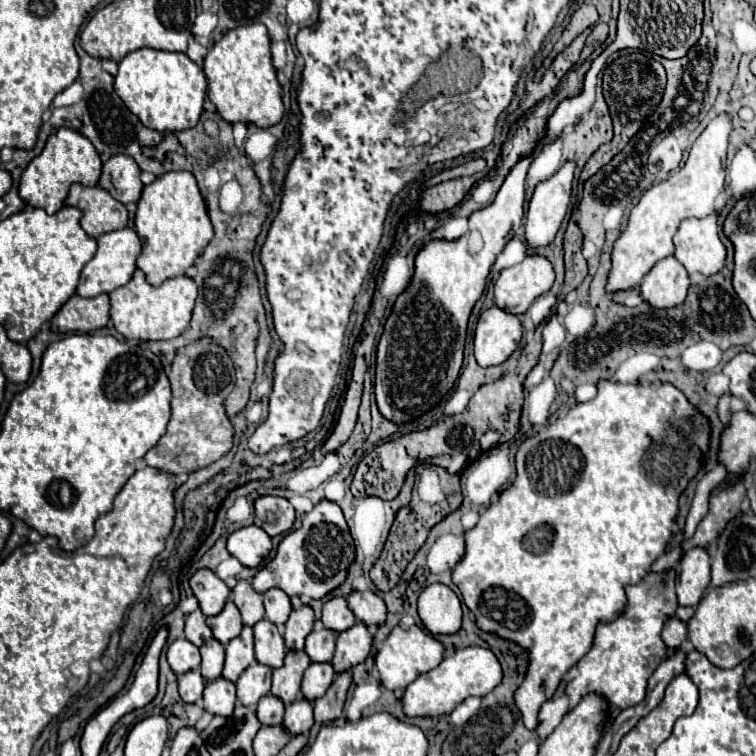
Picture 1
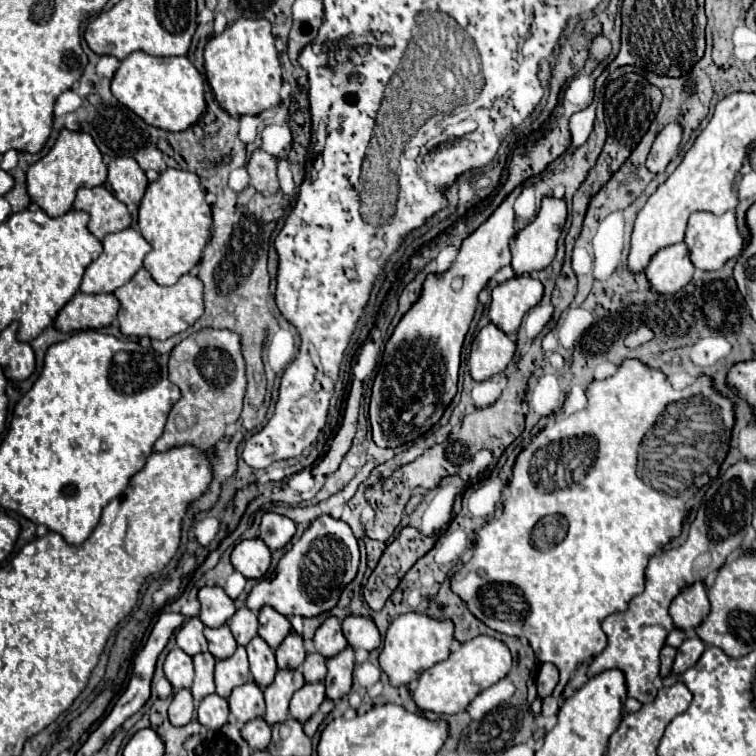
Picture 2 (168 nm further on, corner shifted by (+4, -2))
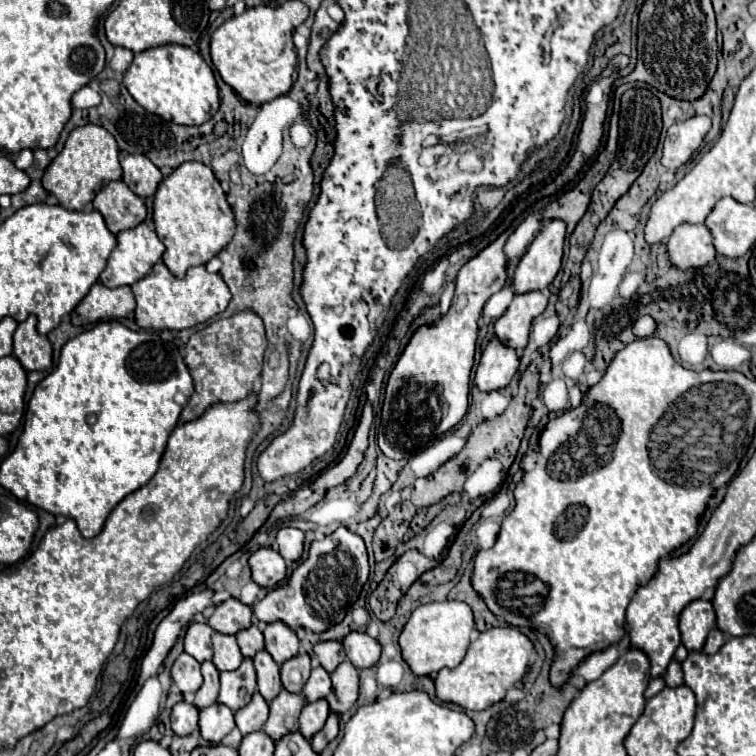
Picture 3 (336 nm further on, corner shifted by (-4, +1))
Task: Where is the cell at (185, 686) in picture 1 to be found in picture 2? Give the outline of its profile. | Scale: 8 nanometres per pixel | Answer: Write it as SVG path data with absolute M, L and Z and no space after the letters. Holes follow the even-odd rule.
M179 689L173 695L171 707L169 707L169 721L177 727L189 723L193 719L193 711L195 711L195 701L189 689Z

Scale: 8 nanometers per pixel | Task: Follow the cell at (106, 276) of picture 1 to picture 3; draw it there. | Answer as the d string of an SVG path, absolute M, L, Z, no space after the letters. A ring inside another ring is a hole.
M147 224L123 230L117 234L117 246L107 260L99 282L109 288L135 284L151 272L153 264L163 256L163 252L163 242Z

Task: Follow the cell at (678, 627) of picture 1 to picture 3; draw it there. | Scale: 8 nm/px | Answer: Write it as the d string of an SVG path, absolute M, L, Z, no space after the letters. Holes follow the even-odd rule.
M673 660L667 668L667 674L665 674L665 684L669 688L677 688L683 684L683 672L681 672L681 664L677 660Z

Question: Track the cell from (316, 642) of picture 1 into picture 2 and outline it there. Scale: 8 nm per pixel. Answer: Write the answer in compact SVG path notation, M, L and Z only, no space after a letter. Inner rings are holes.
M317 651L313 653L307 653L303 665L301 665L301 673L305 677L305 681L313 683L313 681L323 681L325 675L327 675L327 667L325 667L325 657Z

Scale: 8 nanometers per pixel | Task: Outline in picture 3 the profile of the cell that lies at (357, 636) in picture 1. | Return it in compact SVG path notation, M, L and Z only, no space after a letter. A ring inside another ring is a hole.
M343 662L333 674L333 692L327 698L329 702L329 710L331 714L341 716L343 712L347 712L355 700L357 700L357 692L359 692L359 674L353 668L351 662Z

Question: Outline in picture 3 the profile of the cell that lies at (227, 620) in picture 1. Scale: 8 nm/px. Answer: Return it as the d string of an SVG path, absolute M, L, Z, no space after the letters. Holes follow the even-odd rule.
M215 632L213 634L213 650L215 650L213 664L219 672L237 670L243 662L243 656L241 656L241 650L237 648L235 636L225 636L225 634Z

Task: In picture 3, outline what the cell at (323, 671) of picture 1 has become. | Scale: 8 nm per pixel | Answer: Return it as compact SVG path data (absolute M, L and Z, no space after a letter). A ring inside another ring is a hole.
M317 700L313 704L307 704L299 716L299 732L311 740L313 734L317 734L329 716L329 704L327 700Z

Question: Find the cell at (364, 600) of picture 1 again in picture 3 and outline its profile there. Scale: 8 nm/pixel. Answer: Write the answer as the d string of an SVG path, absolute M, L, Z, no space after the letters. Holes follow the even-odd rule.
M351 632L349 636L343 638L343 648L347 654L347 660L357 668L371 668L377 664L381 656L381 646L377 640L373 640L365 632Z

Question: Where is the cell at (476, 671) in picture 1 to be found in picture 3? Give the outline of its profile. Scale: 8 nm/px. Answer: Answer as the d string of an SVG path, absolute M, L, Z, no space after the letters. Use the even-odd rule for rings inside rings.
M513 626L485 630L475 636L465 654L465 660L457 668L439 670L435 678L437 698L459 704L465 710L487 710L489 706L501 702L509 690L523 686L531 652L533 642Z

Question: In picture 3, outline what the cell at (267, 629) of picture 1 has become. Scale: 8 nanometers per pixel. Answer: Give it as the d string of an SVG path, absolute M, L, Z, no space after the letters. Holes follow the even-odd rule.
M267 650L257 652L257 656L253 658L253 664L257 670L257 690L267 702L271 702L277 696L277 692L281 692L283 688L279 680L279 666L269 656Z

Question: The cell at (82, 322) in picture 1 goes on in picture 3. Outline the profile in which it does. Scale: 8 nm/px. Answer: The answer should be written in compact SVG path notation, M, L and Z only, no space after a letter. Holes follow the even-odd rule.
M97 282L73 310L71 322L75 326L85 326L103 320L119 320L127 318L133 310L135 310L135 298L129 286L107 288L101 282Z

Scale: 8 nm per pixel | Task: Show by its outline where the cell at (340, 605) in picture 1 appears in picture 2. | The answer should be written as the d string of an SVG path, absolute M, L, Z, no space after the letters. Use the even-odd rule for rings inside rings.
M329 615L325 623L321 623L319 629L315 631L313 641L315 641L315 649L325 657L333 657L339 651L343 651L347 643L341 631L341 621L335 615Z

